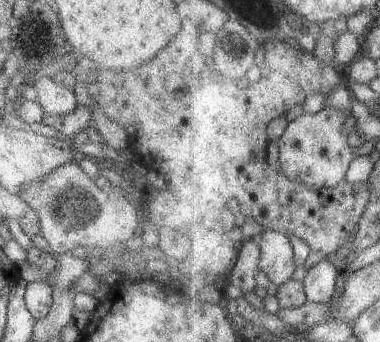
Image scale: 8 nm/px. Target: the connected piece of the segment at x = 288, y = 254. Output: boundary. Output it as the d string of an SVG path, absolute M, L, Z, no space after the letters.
M264 231L258 239L262 248L261 270L278 286L292 280L298 265L289 237L283 233Z

